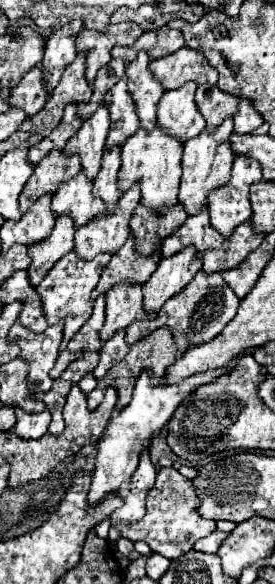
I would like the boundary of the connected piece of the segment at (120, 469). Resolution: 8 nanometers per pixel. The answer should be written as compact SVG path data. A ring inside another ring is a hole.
M242 352L240 356L232 358L232 362L228 366L216 368L216 370L206 370L202 374L184 378L178 384L166 384L166 380L162 378L158 386L152 384L152 374L148 370L142 370L142 374L136 380L136 388L132 394L130 404L126 404L122 410L116 410L108 422L108 426L104 428L102 438L98 440L98 454L96 454L96 464L94 464L94 474L92 474L92 486L88 492L88 504L96 506L100 504L108 494L116 494L118 488L124 482L130 482L134 470L140 464L140 454L146 448L146 444L150 444L154 440L154 436L160 434L160 430L168 424L168 420L172 418L174 410L178 408L178 404L196 388L200 388L200 384L208 384L228 372L232 372L232 368L236 366L236 362L244 356L246 352Z

